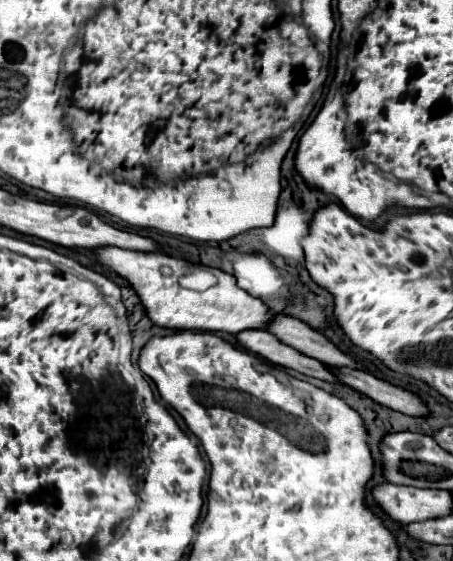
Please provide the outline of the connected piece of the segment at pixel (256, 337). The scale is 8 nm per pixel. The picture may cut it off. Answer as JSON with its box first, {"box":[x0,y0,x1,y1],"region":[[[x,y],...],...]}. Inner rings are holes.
{"box":[236,329,336,383],"region":[[[246,329],[246,331],[236,335],[236,341],[248,353],[254,353],[254,355],[258,355],[274,365],[294,369],[294,371],[308,375],[308,377],[336,383],[334,375],[330,373],[330,369],[326,365],[322,365],[320,361],[316,361],[312,357],[298,353],[296,349],[290,349],[288,345],[280,343],[274,335],[262,331],[262,329]]]}

